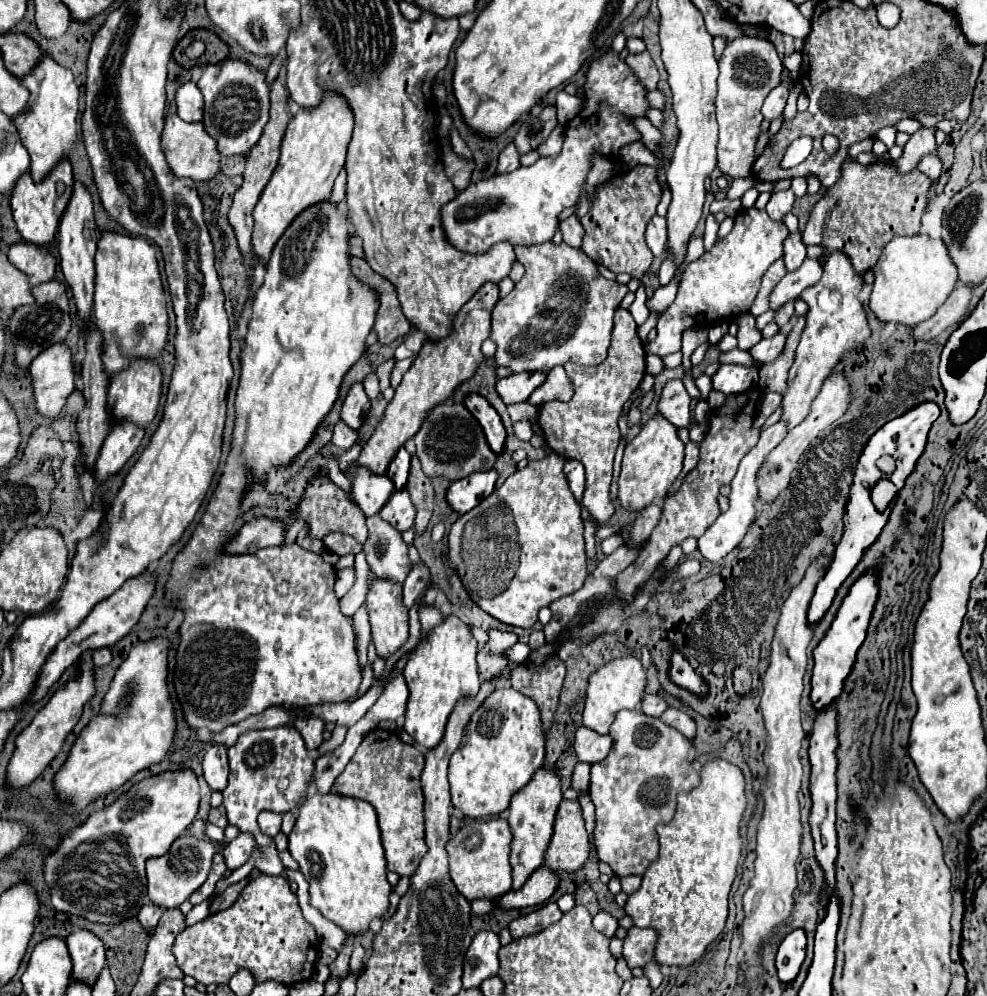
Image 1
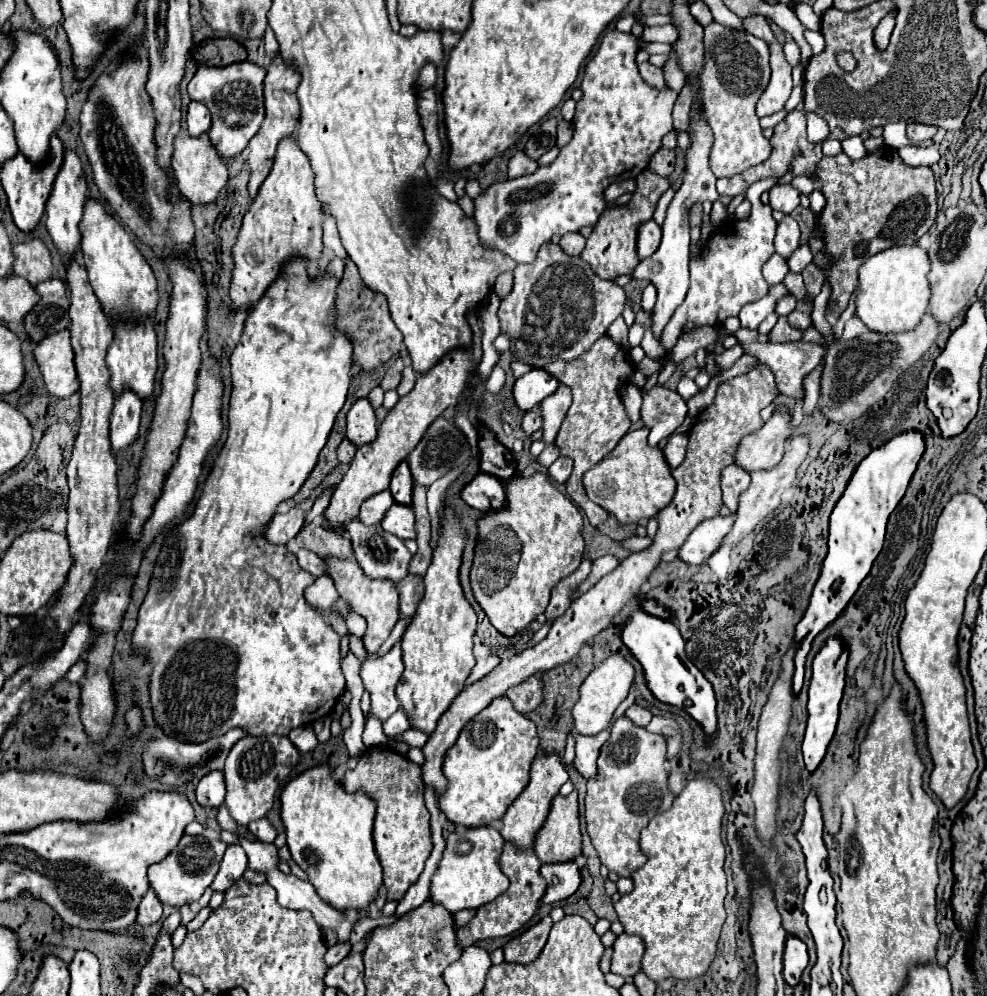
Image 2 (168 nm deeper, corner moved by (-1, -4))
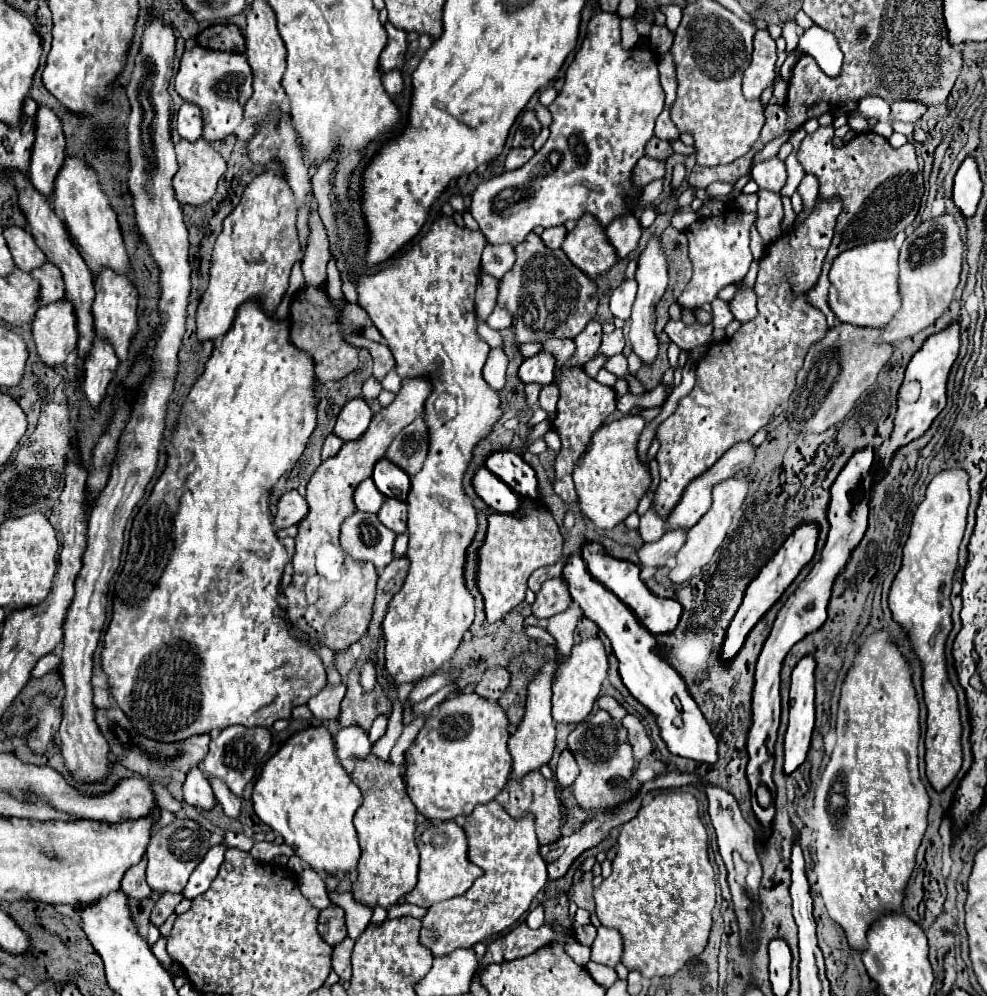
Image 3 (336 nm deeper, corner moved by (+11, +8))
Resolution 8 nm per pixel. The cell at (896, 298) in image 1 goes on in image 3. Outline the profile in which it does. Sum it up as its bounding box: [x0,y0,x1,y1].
[828,240,900,328]

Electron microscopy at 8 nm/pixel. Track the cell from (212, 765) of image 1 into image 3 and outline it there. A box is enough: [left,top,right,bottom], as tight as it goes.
[184,768,216,810]

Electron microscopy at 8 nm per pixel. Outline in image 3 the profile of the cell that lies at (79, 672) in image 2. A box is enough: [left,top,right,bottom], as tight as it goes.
[32,654,60,676]

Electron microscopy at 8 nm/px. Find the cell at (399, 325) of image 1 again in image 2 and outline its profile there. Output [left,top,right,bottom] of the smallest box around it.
[336,260,404,370]

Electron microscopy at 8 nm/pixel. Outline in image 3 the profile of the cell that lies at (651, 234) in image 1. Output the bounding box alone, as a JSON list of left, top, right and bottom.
[606,214,642,258]

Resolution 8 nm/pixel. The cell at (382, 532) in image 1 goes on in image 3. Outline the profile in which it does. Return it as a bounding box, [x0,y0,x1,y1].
[340,512,396,572]

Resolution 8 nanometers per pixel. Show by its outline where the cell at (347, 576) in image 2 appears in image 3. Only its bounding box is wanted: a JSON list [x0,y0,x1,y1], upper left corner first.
[282,378,432,650]

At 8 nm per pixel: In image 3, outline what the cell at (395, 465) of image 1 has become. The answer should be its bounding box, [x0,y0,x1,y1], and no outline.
[374,458,410,500]

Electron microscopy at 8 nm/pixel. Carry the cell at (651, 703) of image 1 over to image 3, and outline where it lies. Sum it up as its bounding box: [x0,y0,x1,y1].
[596,696,626,720]

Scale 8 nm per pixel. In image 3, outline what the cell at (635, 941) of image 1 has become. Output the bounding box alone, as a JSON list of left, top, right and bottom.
[590,928,622,968]

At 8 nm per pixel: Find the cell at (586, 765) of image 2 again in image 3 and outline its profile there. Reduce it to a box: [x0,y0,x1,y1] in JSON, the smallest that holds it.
[554,750,578,790]

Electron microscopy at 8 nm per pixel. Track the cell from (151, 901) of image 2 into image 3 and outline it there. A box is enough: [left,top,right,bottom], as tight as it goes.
[122,858,150,900]

